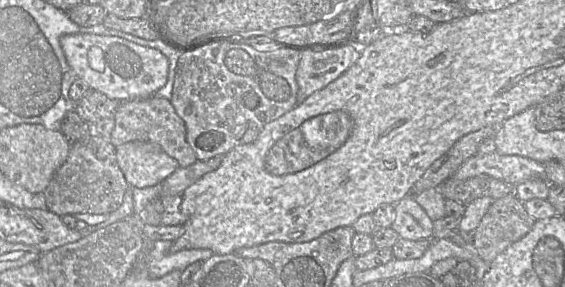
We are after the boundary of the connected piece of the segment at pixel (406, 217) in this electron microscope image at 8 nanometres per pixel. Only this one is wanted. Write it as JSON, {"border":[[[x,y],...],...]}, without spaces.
{"border":[[[411,195],[395,204],[395,219],[391,227],[401,238],[413,241],[434,238],[433,223]]]}

